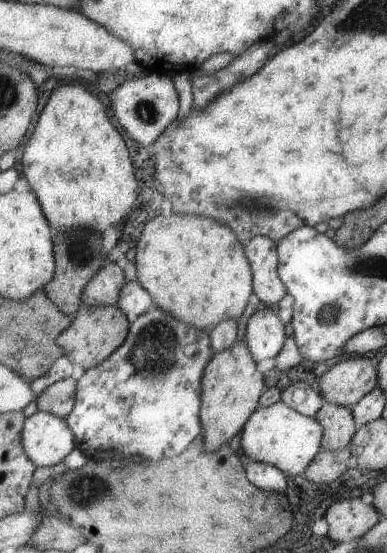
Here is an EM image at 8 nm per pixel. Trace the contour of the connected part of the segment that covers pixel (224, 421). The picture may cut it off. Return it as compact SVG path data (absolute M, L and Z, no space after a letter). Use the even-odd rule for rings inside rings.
M237 340L229 350L217 352L213 361L205 368L202 382L201 421L204 436L204 448L215 452L224 446L239 432L243 431L249 418L259 410L259 400L266 392L265 376L257 371L257 360L249 349L246 340Z

